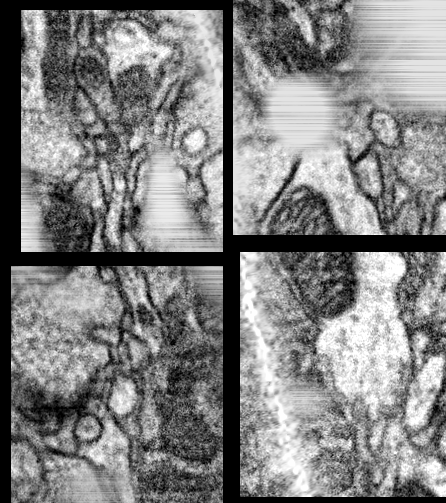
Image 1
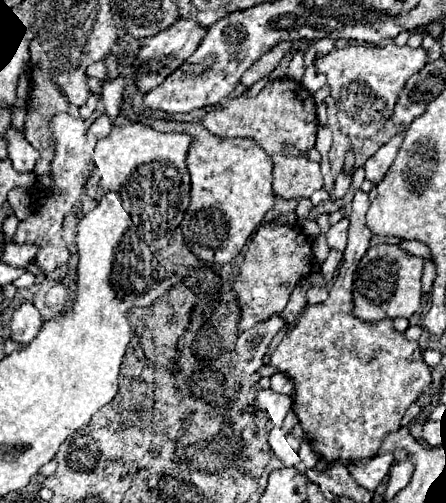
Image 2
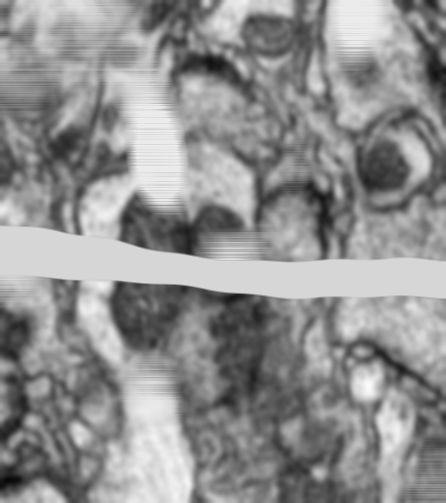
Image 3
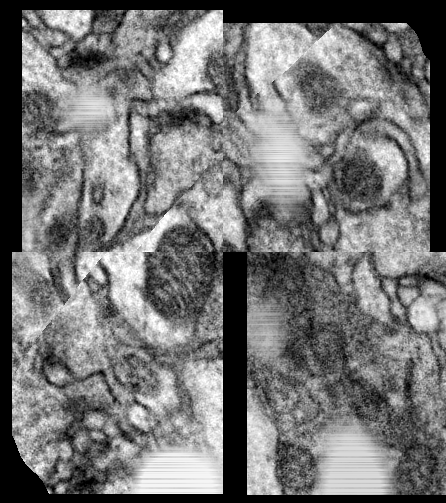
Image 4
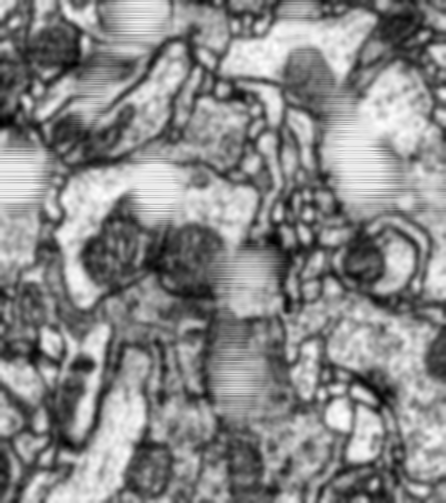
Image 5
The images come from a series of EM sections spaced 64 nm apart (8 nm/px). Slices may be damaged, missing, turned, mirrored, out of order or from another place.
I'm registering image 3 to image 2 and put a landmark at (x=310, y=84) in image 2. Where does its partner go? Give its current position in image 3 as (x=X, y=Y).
(x=215, y=49)

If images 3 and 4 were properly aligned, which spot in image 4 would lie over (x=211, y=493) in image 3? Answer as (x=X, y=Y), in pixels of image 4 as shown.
(x=295, y=437)

